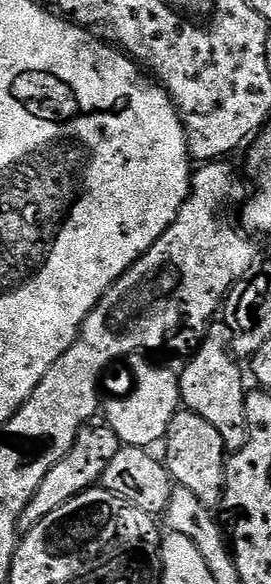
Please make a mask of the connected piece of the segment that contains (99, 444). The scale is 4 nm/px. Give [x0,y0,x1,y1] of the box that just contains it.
[17,416,122,531]

